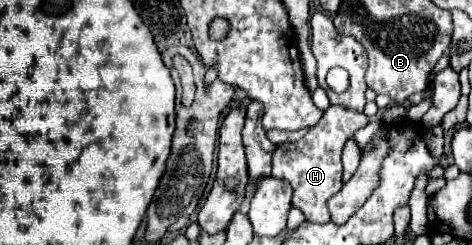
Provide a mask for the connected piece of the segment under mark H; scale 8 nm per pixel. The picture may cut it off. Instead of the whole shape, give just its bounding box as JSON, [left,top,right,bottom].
[271,105,369,223]

